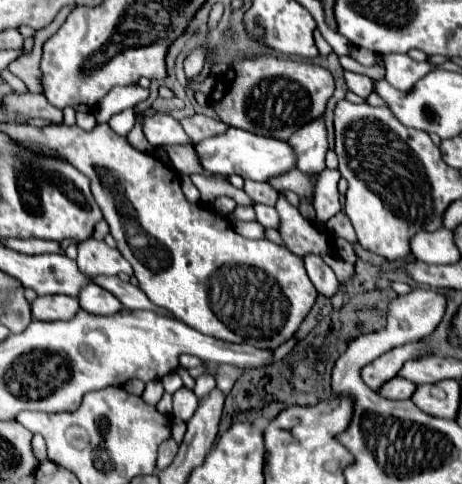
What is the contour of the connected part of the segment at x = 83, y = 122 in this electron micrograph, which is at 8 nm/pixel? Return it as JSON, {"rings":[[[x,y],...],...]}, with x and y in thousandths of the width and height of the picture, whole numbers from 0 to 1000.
{"rings":[[[167,229],[167,258],[184,271],[197,271],[206,262],[206,242],[197,229]]]}

